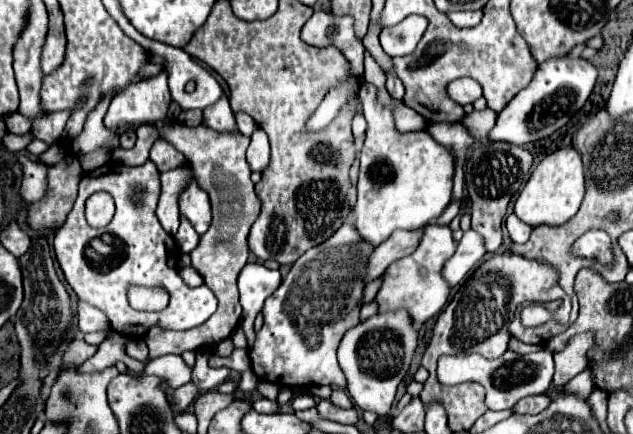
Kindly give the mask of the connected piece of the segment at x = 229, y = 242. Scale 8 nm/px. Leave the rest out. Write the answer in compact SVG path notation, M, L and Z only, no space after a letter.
M161 121L151 123L157 127L159 135L167 139L177 151L181 151L197 175L197 183L209 191L209 201L213 209L213 223L209 231L199 239L199 245L189 253L193 267L199 271L199 275L205 279L205 285L215 293L219 299L217 311L203 323L186 331L173 331L151 327L147 333L147 345L149 345L149 359L175 353L181 355L183 351L195 351L199 347L213 347L219 341L227 339L241 319L241 305L239 305L239 291L237 291L237 275L245 267L249 257L247 247L247 235L261 213L261 201L255 195L253 181L251 181L251 169L245 161L245 151L249 147L249 137L241 135L239 131L233 133L219 133L211 127L185 127L177 121Z

